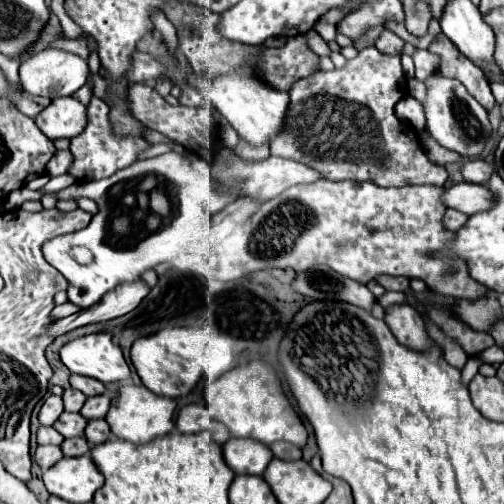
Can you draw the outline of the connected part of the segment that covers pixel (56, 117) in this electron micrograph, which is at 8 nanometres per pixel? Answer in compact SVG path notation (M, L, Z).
M72 96L54 100L48 108L44 108L36 116L36 126L50 140L74 138L84 130L84 124L86 124L86 108Z

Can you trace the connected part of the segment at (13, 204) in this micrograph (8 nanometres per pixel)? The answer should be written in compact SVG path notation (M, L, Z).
M28 188L14 190L6 196L2 211L9 212L14 209L19 209L27 200L41 200L44 195L44 192L30 192Z

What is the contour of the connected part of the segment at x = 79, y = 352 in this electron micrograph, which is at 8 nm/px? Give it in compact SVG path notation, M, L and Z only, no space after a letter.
M108 332L88 334L64 344L60 360L70 372L96 378L102 384L120 382L130 376L122 350L112 342L112 334Z

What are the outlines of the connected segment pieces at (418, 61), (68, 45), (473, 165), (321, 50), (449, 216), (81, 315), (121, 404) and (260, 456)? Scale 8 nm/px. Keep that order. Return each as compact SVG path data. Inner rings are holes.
M416 50L416 54L412 58L414 58L414 64L416 64L414 78L418 82L424 82L432 74L432 68L436 68L436 56L428 56L426 50Z
M60 38L60 40L56 40L52 46L56 46L56 48L64 48L64 50L70 50L70 52L76 52L76 54L82 54L82 56L86 56L86 58L88 58L86 38L76 38L76 40Z
M464 160L462 164L462 176L466 182L474 182L474 184L486 184L490 180L490 176L494 174L494 166L484 162L484 160Z
M308 32L308 44L310 44L310 48L318 54L318 56L330 56L330 48L328 48L328 44L316 34L316 32Z
M446 210L446 216L444 216L444 226L448 228L448 230L452 230L452 232L456 232L458 228L462 228L464 224L466 224L466 220L468 220L468 216L466 214L462 214L462 212L458 212L458 210Z
M140 278L134 282L128 282L128 284L120 284L114 290L106 292L102 296L102 300L96 302L94 306L54 322L54 326L50 328L50 334L56 338L56 336L62 336L62 334L66 334L78 326L86 326L86 324L94 324L94 322L106 322L106 320L124 316L124 314L132 312L144 300L144 296L148 292L150 292L150 288Z
M120 386L106 414L106 422L116 438L134 444L146 444L156 436L168 434L174 428L174 412L176 412L176 402L172 398L158 396L150 392L146 386Z
M230 438L222 446L224 462L234 474L262 474L268 462L272 460L272 452L266 444L258 440L234 440Z

